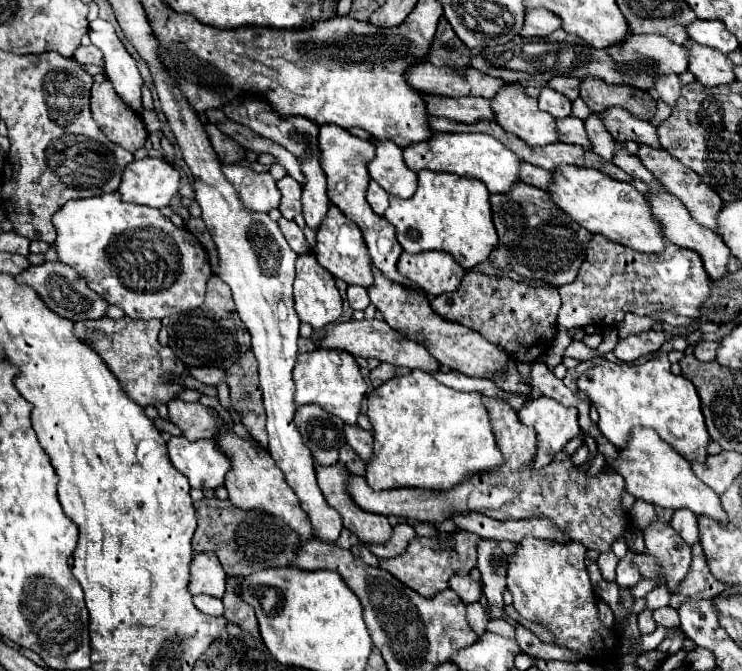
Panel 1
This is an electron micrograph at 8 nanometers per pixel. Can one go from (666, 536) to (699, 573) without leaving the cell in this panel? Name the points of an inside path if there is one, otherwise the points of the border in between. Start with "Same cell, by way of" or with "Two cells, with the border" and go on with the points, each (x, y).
Two cells, with the border (671, 592), (675, 591), (678, 588), (678, 585), (681, 584), (681, 582), (686, 578), (686, 575), (690, 570), (690, 565), (692, 562), (691, 546)

